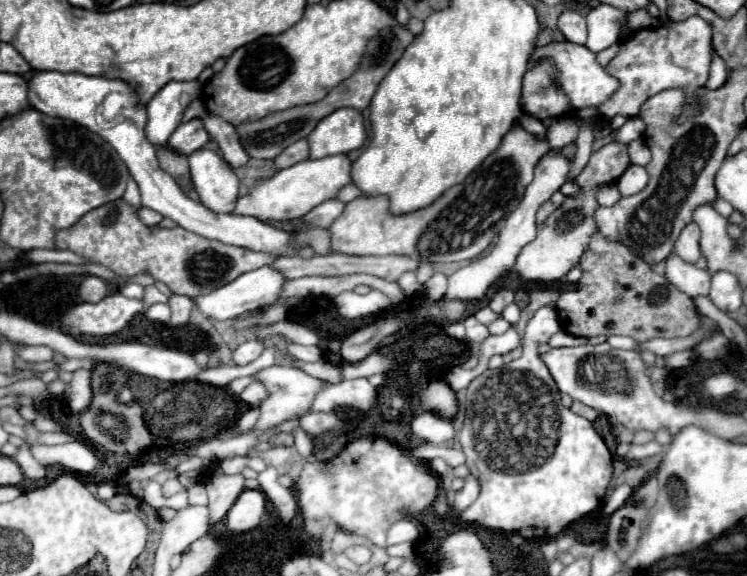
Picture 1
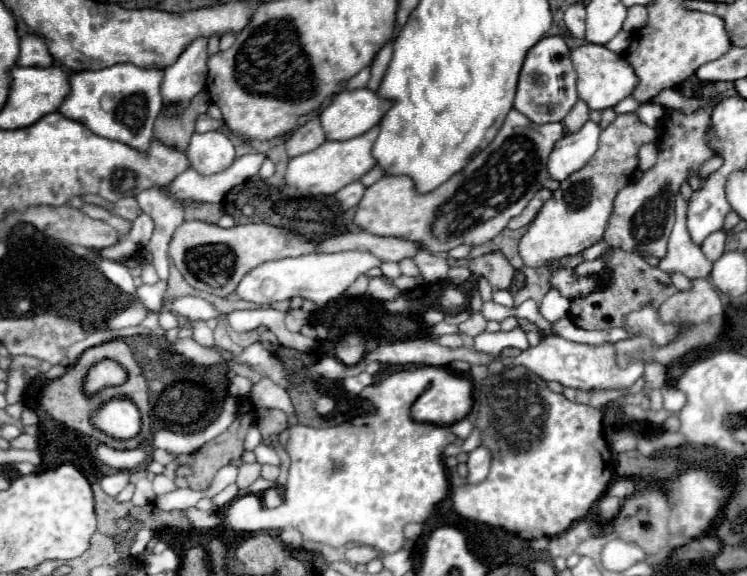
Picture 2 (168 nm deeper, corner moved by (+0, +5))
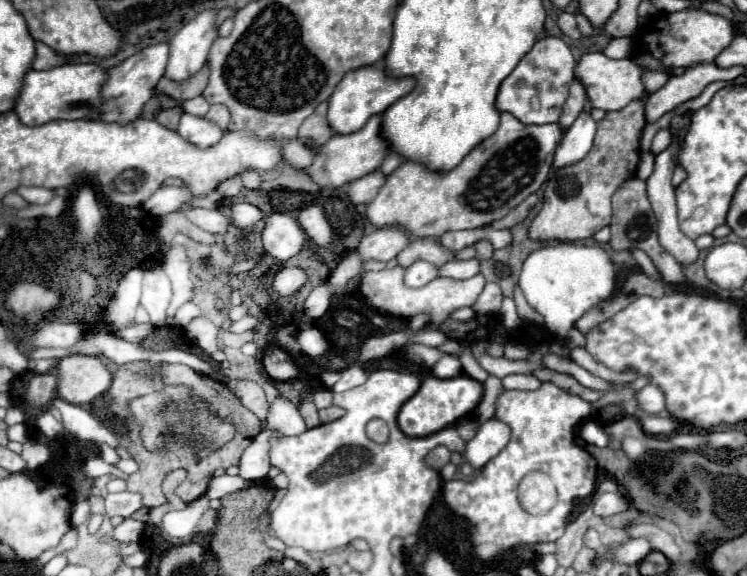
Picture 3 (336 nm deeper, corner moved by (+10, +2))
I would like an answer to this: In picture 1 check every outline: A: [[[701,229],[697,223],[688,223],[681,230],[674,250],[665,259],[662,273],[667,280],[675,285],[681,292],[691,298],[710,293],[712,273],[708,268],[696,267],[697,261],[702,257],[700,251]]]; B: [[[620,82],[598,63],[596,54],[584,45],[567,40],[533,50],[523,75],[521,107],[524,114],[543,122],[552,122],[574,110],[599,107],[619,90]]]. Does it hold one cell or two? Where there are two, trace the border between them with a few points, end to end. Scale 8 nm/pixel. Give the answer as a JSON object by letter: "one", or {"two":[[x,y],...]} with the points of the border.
{"A":{"two":[[673,251],[688,262],[695,264]]},"B":{"two":[[528,68],[541,57],[549,57],[557,70],[557,85],[567,95],[574,109]]}}

